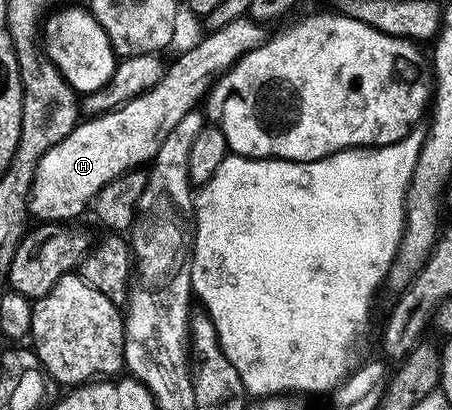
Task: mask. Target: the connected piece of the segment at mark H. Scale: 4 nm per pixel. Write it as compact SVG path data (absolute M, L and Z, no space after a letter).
M249 18L233 20L228 22L228 26L207 31L207 36L199 44L194 44L187 52L180 53L178 60L169 61L165 74L160 78L160 82L156 82L156 86L152 86L152 90L132 98L124 106L108 114L83 119L72 130L72 134L68 134L68 138L56 142L56 146L52 146L52 150L48 150L44 158L40 158L30 191L31 217L39 216L37 219L42 222L74 222L85 208L87 211L94 196L100 194L100 190L108 186L108 182L120 178L125 172L133 172L149 165L156 150L160 150L164 138L172 134L172 126L176 126L176 122L180 122L184 114L199 107L200 101L214 87L214 81L244 54L259 48L264 42L262 32L263 25Z

